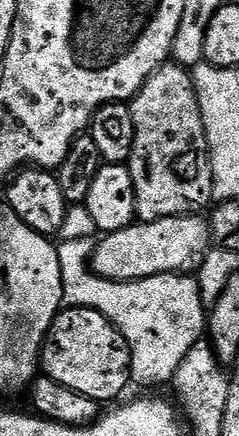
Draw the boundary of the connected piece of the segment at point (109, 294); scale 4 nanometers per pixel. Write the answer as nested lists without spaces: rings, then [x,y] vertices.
[[[68,206],[59,235],[69,240],[60,242],[56,248],[61,261],[64,306],[93,308],[122,333],[129,345],[131,380],[135,385],[172,382],[185,355],[203,337],[207,325],[207,311],[198,280],[185,273],[157,274],[133,282],[102,278],[89,266],[96,244],[96,240],[89,237],[95,234],[93,217],[89,217],[86,206]]]

